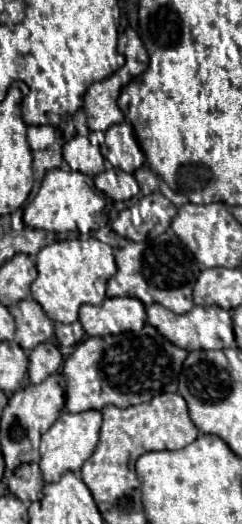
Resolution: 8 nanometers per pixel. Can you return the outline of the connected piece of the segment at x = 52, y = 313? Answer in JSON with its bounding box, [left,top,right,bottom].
[31,238,117,324]

